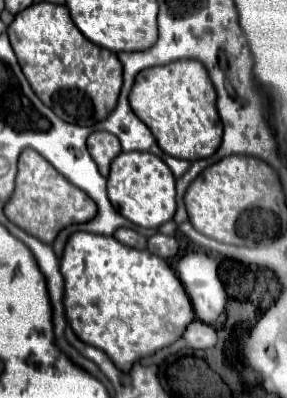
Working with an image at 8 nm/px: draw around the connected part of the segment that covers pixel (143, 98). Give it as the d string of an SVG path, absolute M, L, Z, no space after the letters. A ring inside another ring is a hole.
M181 59L141 71L135 77L129 103L167 155L197 161L211 157L221 145L223 123L217 113L217 93L207 69L199 61Z

